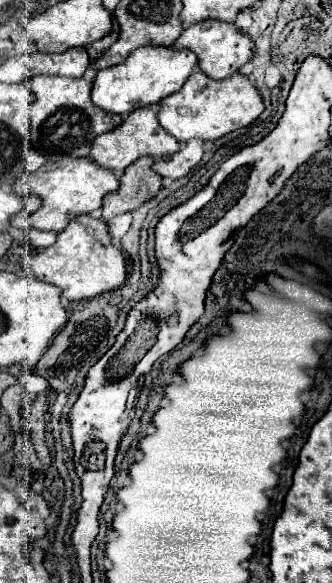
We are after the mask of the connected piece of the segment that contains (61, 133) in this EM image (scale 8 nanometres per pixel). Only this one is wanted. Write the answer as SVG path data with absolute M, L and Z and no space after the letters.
M30 76L26 84L32 90L34 104L30 114L30 140L32 146L46 160L62 158L80 158L88 154L92 138L116 128L122 122L122 116L108 114L98 106L92 106L90 88L92 84L84 78L62 78L62 76Z

